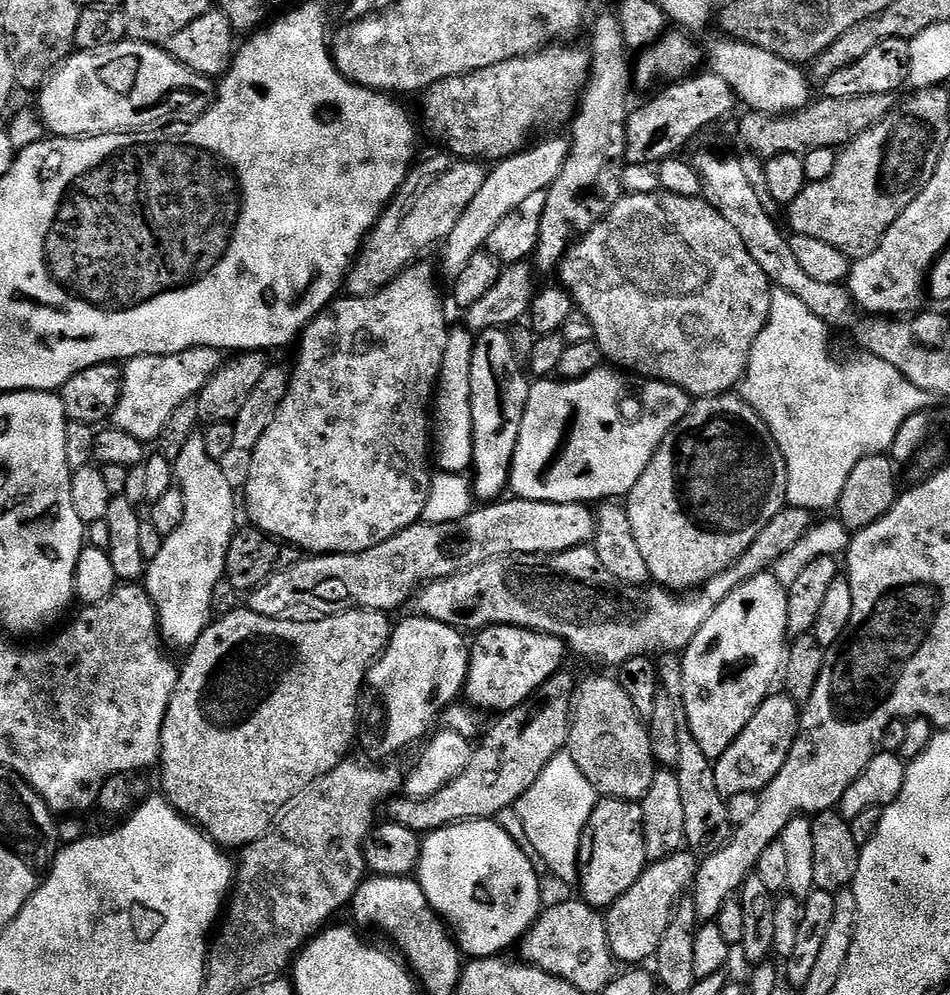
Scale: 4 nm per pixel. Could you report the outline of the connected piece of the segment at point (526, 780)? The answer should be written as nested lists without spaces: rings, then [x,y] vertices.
[[[561,670],[536,691],[530,703],[505,712],[484,741],[475,745],[472,762],[454,782],[425,800],[396,798],[387,805],[387,819],[418,834],[436,832],[446,824],[462,820],[490,820],[511,809],[538,782],[538,774],[568,746],[572,729],[574,680],[568,670]]]

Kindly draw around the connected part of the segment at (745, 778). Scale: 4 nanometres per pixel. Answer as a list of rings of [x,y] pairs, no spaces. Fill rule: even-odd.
[[[769,694],[758,706],[754,718],[746,722],[746,730],[734,738],[730,750],[715,761],[714,779],[718,781],[718,790],[725,798],[734,794],[759,793],[774,778],[778,770],[786,766],[786,758],[800,733],[801,705],[787,694]]]

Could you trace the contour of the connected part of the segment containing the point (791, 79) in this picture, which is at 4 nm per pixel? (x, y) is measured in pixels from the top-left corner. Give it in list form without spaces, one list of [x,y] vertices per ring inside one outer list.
[[[723,39],[714,41],[706,48],[706,60],[712,63],[709,64],[711,71],[716,72],[718,78],[730,82],[745,109],[782,116],[785,112],[805,108],[813,99],[812,88],[808,85],[809,73],[801,65],[786,62],[780,56],[770,54],[770,50],[762,50],[745,40]]]

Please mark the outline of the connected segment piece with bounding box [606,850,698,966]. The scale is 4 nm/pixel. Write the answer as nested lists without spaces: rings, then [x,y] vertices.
[[[681,850],[672,856],[667,856],[665,860],[649,863],[638,878],[638,882],[634,882],[634,886],[630,886],[630,890],[626,890],[626,894],[622,894],[622,898],[618,898],[613,902],[612,907],[607,909],[608,941],[612,955],[621,965],[640,966],[645,963],[643,960],[651,961],[655,957],[668,925],[672,923],[672,914],[677,903],[685,899],[686,893],[696,882],[697,869],[698,856],[692,850]]]

